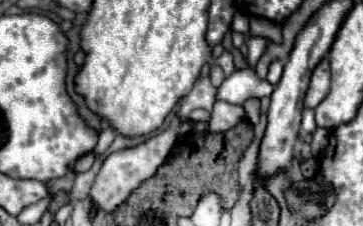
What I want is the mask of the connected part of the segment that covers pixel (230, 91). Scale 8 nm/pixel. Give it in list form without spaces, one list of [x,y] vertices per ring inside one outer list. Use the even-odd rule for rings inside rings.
[[[238,70],[232,76],[228,76],[222,86],[218,88],[218,100],[230,102],[230,104],[244,104],[250,96],[264,98],[270,96],[274,86],[268,80],[258,80],[254,70]]]

